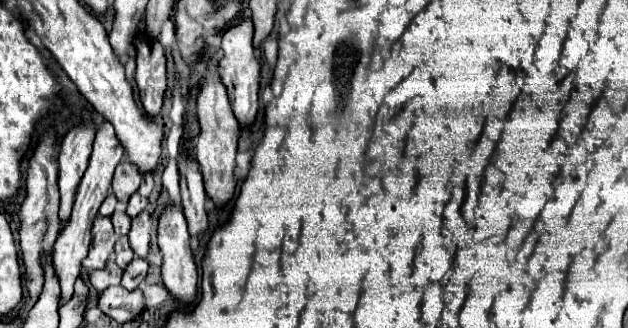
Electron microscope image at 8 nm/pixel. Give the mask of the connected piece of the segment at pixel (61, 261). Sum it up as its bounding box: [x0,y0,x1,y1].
[54,121,124,305]

